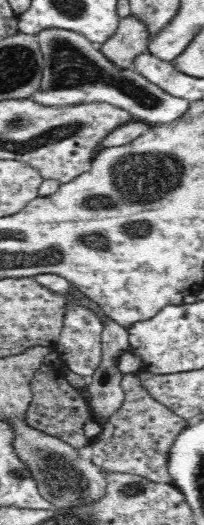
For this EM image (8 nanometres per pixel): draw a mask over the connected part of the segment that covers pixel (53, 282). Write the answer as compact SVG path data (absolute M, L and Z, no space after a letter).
M51 273L37 274L33 277L41 285L44 285L53 292L57 292L57 294L63 294L63 296L67 298L67 315L65 315L61 336L55 346L65 366L73 371L73 373L77 373L77 375L89 379L89 377L96 372L102 360L103 323L86 305L80 305L78 299L85 295L80 290L77 290L70 281L67 281L64 277L59 277L59 275Z

